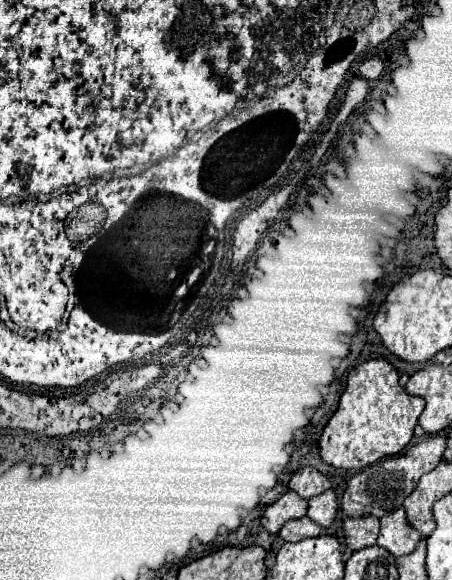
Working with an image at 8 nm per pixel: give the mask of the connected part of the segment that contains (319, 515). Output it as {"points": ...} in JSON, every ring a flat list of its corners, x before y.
{"points":[[328,489,308,501,308,517,322,527,332,525,336,511,338,511,338,497,336,497,334,489]]}

